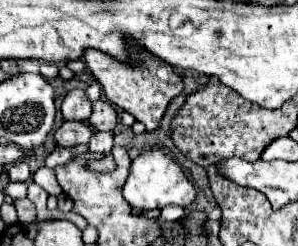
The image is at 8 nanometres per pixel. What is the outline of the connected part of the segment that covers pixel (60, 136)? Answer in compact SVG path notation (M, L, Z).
M63 122L55 130L55 142L59 146L79 146L87 144L91 138L91 130L87 128L87 122Z

